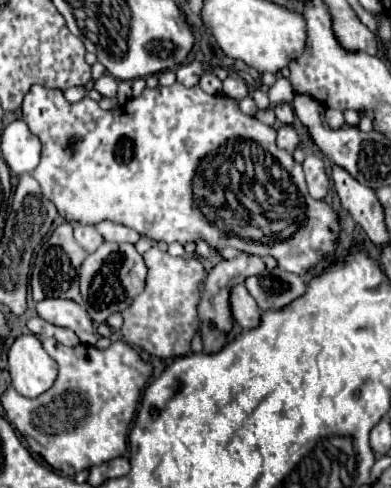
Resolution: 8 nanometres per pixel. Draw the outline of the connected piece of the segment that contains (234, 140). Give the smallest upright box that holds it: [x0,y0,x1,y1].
[23,82,339,276]

